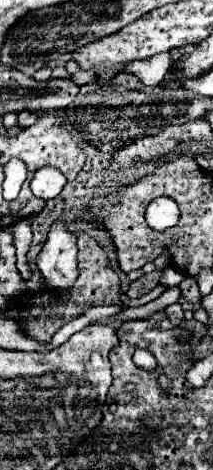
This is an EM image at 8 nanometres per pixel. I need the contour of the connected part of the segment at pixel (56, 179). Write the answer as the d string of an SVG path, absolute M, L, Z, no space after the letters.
M47 165L47 167L41 167L41 169L33 175L31 191L33 191L37 197L49 201L49 199L55 199L55 197L61 193L61 189L65 187L65 183L67 183L65 175L63 175L57 167L49 167L49 165Z

